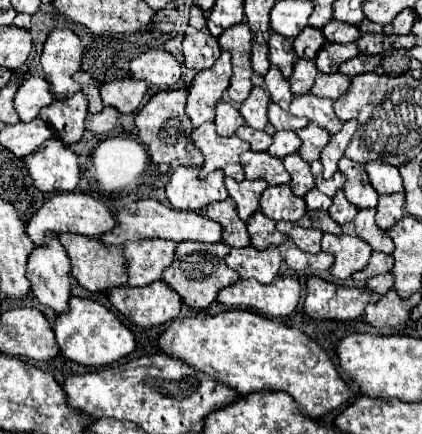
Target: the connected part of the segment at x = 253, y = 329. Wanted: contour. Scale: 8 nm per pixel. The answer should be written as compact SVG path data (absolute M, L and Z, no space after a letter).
M228 310L216 316L176 318L160 336L162 352L204 370L240 394L262 390L288 392L310 418L324 418L350 398L350 388L340 378L326 350L298 328L286 326L252 310Z

